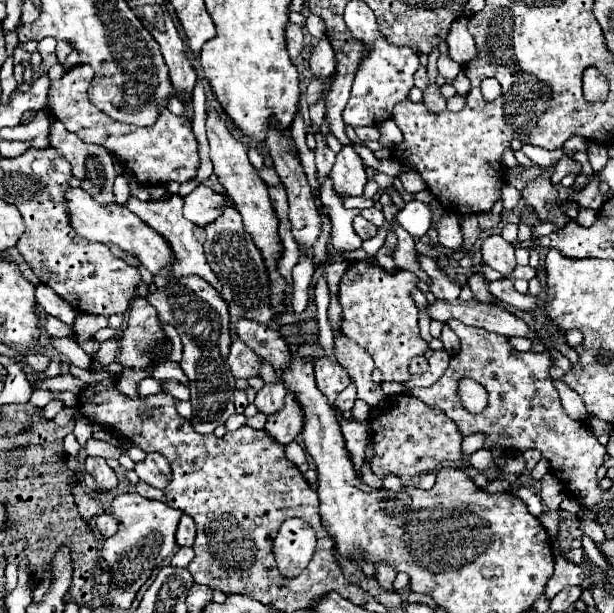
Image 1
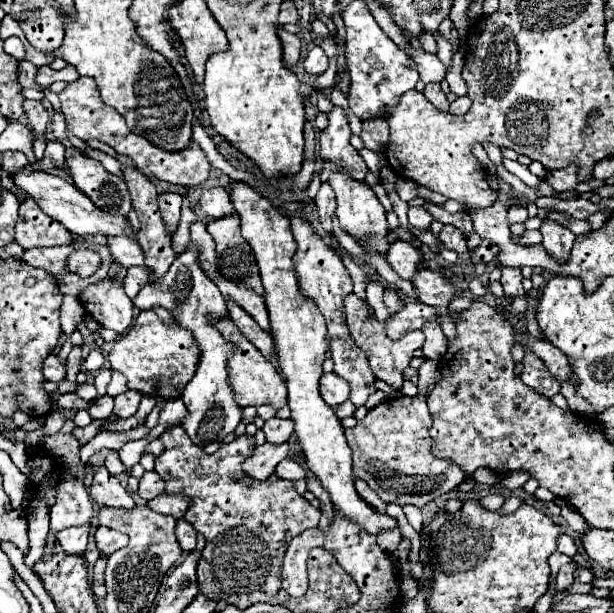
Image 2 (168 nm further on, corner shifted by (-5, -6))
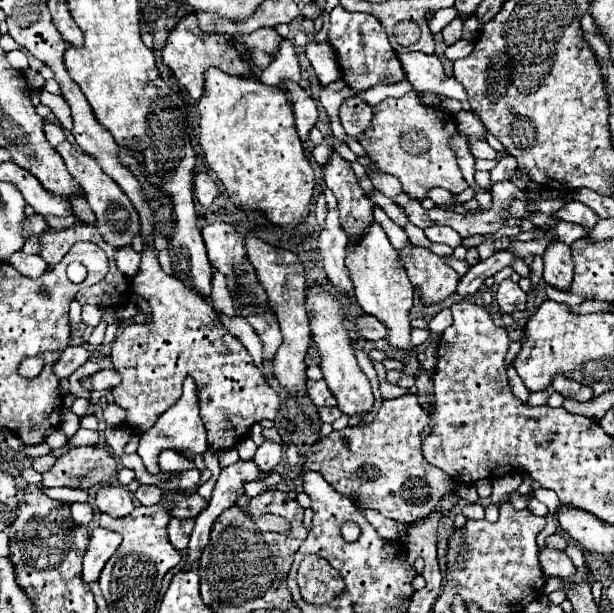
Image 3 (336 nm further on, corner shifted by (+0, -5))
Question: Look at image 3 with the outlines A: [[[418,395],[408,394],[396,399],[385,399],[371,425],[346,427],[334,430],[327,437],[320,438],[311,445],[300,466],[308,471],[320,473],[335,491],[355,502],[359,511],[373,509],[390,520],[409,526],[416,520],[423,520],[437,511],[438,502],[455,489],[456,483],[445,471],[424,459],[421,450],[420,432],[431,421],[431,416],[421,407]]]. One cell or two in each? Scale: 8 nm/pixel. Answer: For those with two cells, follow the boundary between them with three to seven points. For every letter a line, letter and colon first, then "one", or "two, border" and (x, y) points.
A: one

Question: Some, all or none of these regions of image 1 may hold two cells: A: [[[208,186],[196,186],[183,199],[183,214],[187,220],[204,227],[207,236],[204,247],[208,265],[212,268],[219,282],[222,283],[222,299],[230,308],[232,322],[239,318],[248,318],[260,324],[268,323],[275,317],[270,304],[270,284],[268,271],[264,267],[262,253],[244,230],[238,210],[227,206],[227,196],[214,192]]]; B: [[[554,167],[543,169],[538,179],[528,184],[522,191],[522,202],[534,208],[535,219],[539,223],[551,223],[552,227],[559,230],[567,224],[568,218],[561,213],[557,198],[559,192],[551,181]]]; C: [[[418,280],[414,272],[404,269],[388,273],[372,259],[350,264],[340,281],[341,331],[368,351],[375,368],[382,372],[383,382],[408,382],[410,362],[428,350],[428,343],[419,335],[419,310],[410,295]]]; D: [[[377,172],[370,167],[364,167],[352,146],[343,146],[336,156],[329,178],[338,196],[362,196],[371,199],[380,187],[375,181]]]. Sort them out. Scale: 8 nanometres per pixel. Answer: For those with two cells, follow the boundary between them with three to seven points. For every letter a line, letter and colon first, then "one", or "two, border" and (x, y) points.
A: two, border (227, 206), (212, 221), (203, 226)
B: one
C: one
D: two, border (365, 167), (366, 182), (363, 186), (362, 196)

